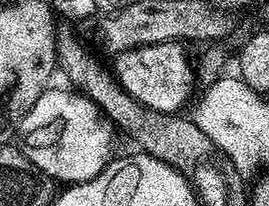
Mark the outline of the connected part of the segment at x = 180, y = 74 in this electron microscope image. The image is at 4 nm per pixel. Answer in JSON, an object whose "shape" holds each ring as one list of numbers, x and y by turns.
{"shape":[[163,42,117,54,114,58,116,80,131,98,146,109,157,110,160,114,176,114,192,92,192,78,194,82,194,66,188,63,188,54,184,50,187,49,181,43]]}

